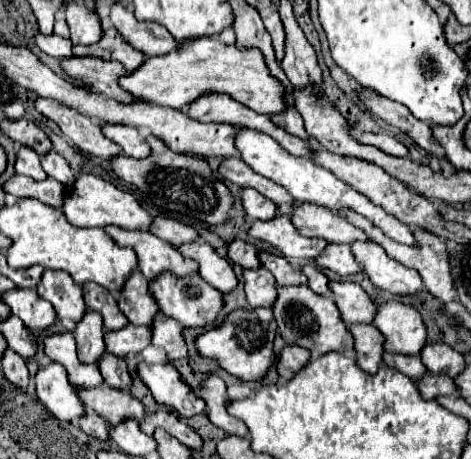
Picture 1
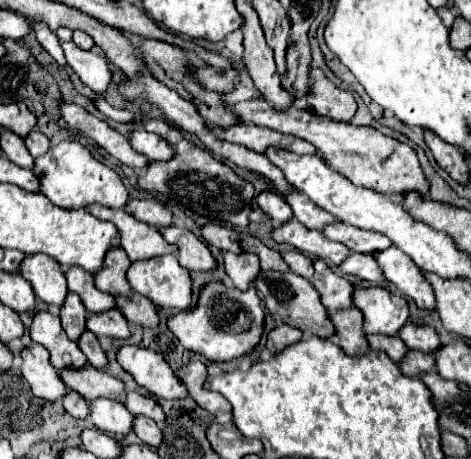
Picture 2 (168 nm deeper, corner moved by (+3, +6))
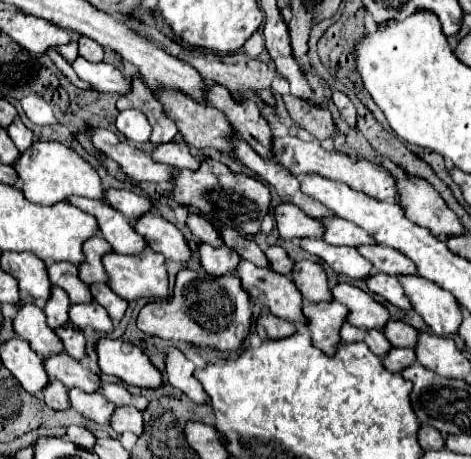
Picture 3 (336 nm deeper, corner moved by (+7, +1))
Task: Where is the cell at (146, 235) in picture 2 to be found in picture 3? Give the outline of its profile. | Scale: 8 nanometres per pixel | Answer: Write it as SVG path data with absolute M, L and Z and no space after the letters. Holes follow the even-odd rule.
M68 197L68 203L96 217L100 233L110 243L112 251L122 255L136 255L142 253L142 249L146 249L144 237L140 237L132 229L132 223L128 223L122 213L116 213L116 209L112 209L104 199Z

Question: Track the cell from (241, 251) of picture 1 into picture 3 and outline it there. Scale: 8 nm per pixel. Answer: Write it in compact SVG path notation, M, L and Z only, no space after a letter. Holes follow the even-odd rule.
M188 213L188 219L186 219L186 225L188 225L188 229L192 231L192 235L198 239L198 241L202 241L202 243L208 243L208 245L222 245L222 239L220 239L220 235L218 235L218 231L212 227L212 223L210 221L206 221L204 217L200 217L200 215L196 215L196 213Z

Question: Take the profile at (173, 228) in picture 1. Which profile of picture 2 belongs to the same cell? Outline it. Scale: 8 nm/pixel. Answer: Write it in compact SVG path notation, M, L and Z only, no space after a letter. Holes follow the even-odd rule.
M128 200L126 206L128 208L124 208L124 210L128 214L132 214L136 220L142 220L150 226L160 228L160 226L172 224L172 212L156 200Z

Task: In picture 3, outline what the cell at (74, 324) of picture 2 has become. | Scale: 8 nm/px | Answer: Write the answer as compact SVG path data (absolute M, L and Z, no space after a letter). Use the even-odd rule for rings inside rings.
M52 285L50 289L50 299L46 301L44 313L46 313L46 323L48 327L56 329L68 323L68 307L70 307L70 297L64 293L64 289Z

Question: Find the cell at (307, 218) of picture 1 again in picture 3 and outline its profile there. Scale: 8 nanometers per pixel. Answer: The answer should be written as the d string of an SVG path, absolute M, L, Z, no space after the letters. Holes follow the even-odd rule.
M362 245L358 247L360 255L364 255L372 265L376 273L386 273L386 275L418 275L416 265L402 255L400 251L384 245Z

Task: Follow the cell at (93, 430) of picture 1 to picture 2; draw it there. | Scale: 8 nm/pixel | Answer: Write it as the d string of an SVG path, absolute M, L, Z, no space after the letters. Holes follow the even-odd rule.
M68 390L68 396L64 396L64 408L74 418L80 418L80 420L88 418L88 402L78 392Z

